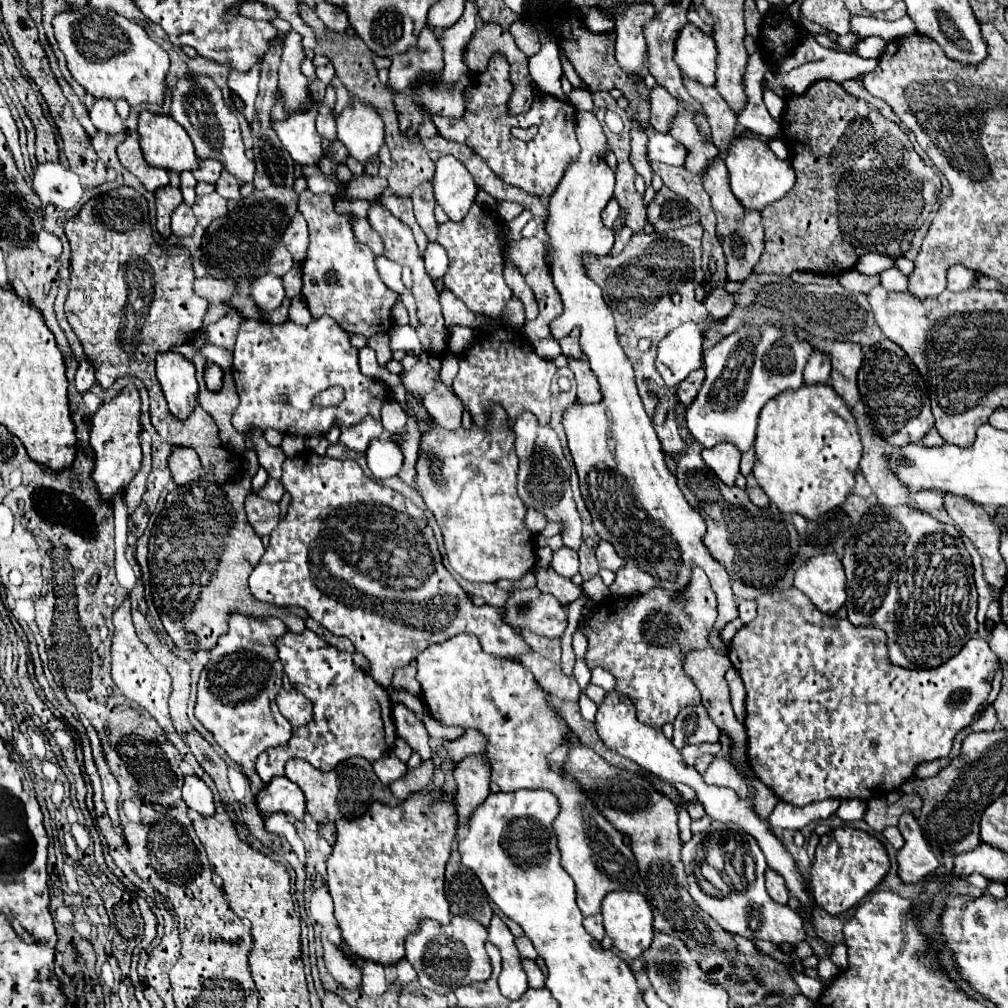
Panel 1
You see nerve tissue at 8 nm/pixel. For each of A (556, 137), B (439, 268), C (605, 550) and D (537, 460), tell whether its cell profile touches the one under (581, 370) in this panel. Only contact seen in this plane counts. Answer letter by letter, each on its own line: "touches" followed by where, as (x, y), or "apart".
A: apart
B: apart
C: apart
D: apart

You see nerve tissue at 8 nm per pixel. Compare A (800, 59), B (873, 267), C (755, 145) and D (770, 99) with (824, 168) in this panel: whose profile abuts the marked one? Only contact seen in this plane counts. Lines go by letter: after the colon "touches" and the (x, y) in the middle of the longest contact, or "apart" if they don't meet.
A: touches (812, 84)
B: touches (872, 251)
C: touches (788, 191)
D: touches (784, 111)

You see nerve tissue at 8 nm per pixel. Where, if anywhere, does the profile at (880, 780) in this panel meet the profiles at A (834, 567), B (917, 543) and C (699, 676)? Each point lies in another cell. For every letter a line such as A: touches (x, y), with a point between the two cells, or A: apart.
A: touches (810, 601)
B: touches (888, 653)
C: touches (746, 741)

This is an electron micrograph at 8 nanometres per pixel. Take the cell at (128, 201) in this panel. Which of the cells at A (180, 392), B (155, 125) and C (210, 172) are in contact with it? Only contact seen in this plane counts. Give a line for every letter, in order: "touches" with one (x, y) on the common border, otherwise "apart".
A: touches (164, 393)
B: apart
C: apart

